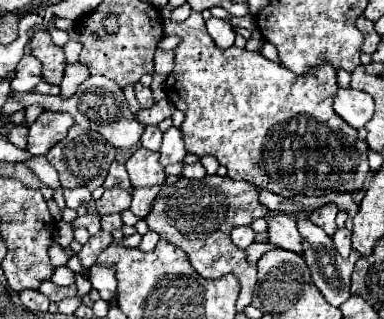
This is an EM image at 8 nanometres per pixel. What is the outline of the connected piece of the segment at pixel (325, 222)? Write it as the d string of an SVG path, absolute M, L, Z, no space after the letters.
M326 204L326 206L322 206L310 214L310 222L320 226L328 236L332 236L338 230L338 226L334 222L336 214L338 214L338 208L334 208L334 204Z

